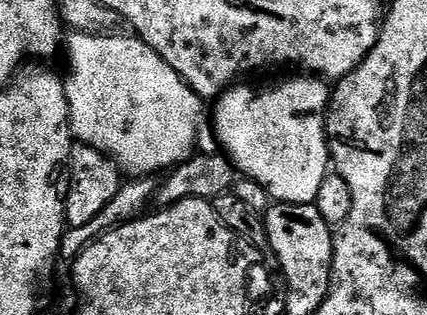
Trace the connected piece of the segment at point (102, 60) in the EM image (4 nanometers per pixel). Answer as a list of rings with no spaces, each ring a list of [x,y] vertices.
[[[71,33],[68,38],[68,46],[70,42],[70,75],[65,75],[64,81],[66,83],[66,99],[68,100],[68,108],[70,109],[70,132],[71,134],[74,135],[75,139],[81,145],[84,146],[91,146],[92,148],[96,148],[97,150],[100,151],[101,154],[107,154],[109,158],[114,159],[115,162],[118,163],[119,167],[127,175],[130,176],[158,176],[161,175],[163,172],[169,172],[174,169],[174,167],[180,165],[182,162],[186,162],[192,155],[195,153],[196,147],[194,145],[197,144],[198,142],[198,117],[201,116],[202,114],[202,106],[204,106],[203,99],[200,99],[196,96],[196,92],[192,92],[192,88],[188,88],[188,84],[186,83],[183,78],[177,74],[173,68],[168,65],[168,63],[158,55],[155,50],[153,50],[152,47],[149,46],[146,42],[143,42],[141,38],[137,36],[119,36],[116,38],[94,38],[90,34],[76,34],[76,33]]]

